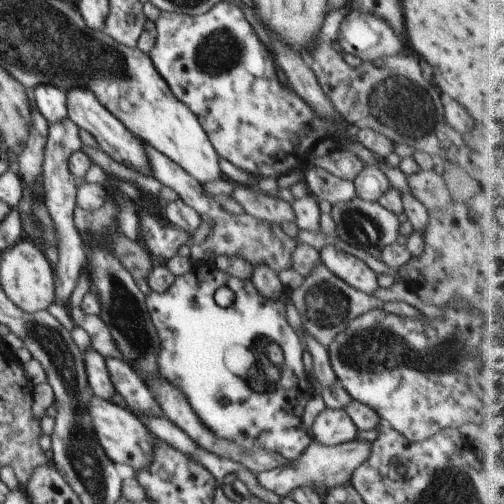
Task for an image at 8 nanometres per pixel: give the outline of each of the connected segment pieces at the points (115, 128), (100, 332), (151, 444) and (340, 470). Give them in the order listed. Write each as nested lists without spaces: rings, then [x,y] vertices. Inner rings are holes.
[[[72,88],[66,92],[68,118],[73,120],[80,129],[87,130],[110,158],[124,164],[144,176],[153,176],[152,165],[145,149],[145,143],[133,135],[100,101],[96,95],[84,88]]]
[[[81,306],[74,307],[69,311],[75,326],[83,328],[88,333],[92,349],[99,352],[105,359],[115,358],[126,361],[123,352],[118,348],[112,336],[111,330],[99,316],[87,315]]]
[[[92,394],[89,411],[93,416],[95,431],[106,454],[118,464],[130,466],[136,473],[149,469],[153,463],[155,450],[155,434],[152,434],[140,417],[137,417],[130,408],[122,407],[112,401],[104,400]]]
[[[312,439],[308,448],[297,459],[291,460],[290,465],[274,467],[269,471],[256,474],[257,481],[266,490],[275,492],[279,497],[290,495],[295,488],[324,487],[330,490],[344,484],[351,478],[353,472],[371,455],[371,443],[362,439],[354,439],[341,445],[323,445]]]

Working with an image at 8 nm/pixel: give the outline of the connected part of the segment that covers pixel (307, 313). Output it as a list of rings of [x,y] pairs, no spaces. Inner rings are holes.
[[[322,262],[310,276],[305,277],[300,288],[288,290],[287,295],[294,301],[298,312],[300,312],[304,329],[325,347],[348,326],[354,317],[376,307],[382,308],[384,304],[380,299],[351,287],[339,276],[330,272]]]

